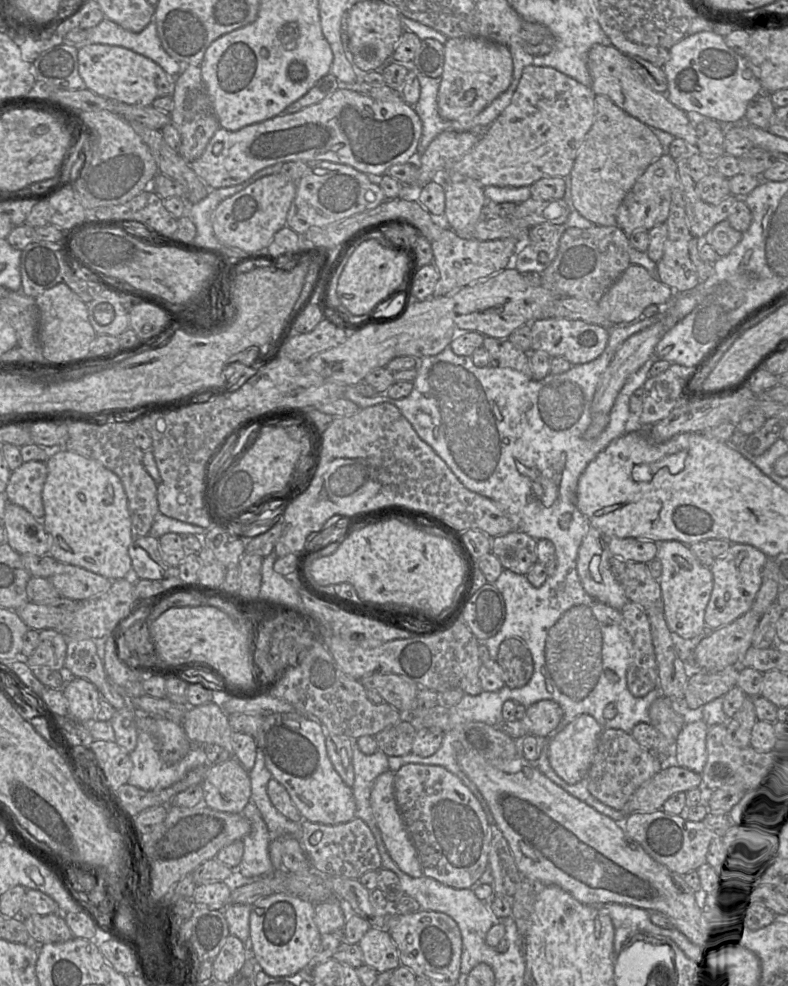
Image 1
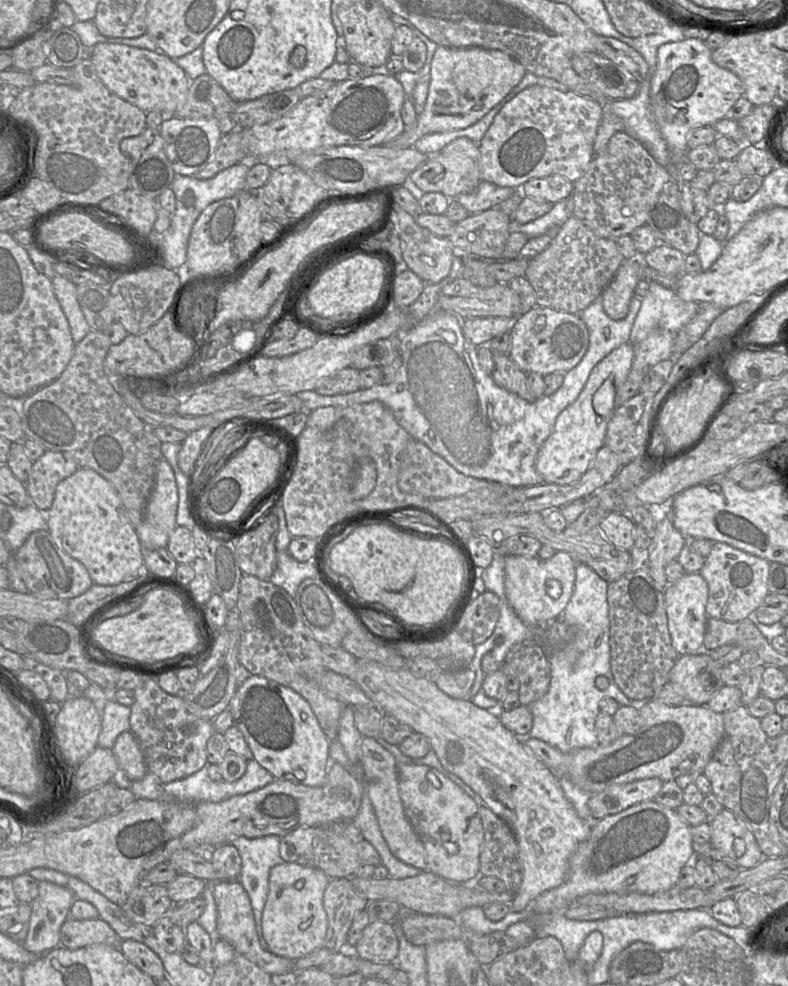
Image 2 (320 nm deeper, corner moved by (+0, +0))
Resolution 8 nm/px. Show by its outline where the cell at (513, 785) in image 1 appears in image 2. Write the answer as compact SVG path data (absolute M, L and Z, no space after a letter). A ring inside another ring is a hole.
M356 659L353 680L384 715L393 716L410 726L413 731L426 736L442 766L467 784L512 829L519 847L522 884L510 904L511 911L526 910L540 894L565 882L570 858L578 845L589 837L591 822L586 822L578 816L566 798L559 778L539 758L529 752L522 738L503 726L499 715L504 710L499 708L488 711L477 707L470 700L451 698L437 687L433 679L417 678L405 667L391 669L366 659Z

